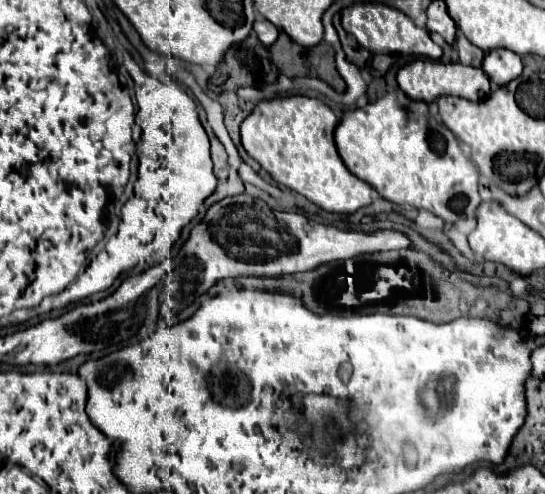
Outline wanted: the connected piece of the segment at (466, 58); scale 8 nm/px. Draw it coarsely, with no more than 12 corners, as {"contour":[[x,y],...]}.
{"contour":[[456,35],[460,63],[482,67],[484,51]]}

